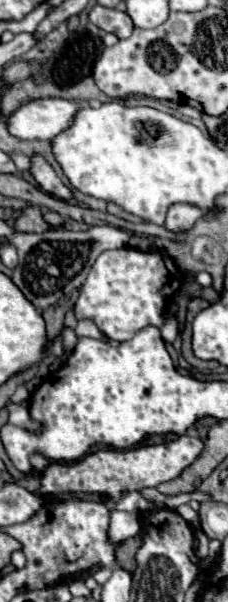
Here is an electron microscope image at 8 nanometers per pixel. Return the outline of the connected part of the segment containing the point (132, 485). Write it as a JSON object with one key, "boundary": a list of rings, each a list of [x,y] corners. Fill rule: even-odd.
{"boundary":[[[183,435],[171,443],[151,445],[151,447],[135,447],[129,451],[99,449],[71,465],[63,465],[63,463],[49,465],[41,475],[39,493],[47,493],[47,495],[97,493],[97,495],[105,495],[117,503],[127,493],[141,491],[145,487],[157,487],[161,483],[177,479],[181,475],[181,471],[185,471],[185,467],[189,467],[189,463],[193,463],[201,455],[203,447],[205,445],[201,439]]]}

